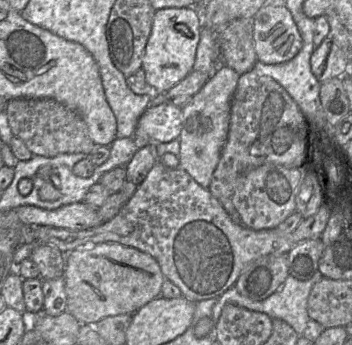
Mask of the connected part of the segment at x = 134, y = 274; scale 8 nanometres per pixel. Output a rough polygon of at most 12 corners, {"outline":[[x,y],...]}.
{"outline":[[116,242],[65,256],[66,311],[93,326],[161,295],[157,261]]}

